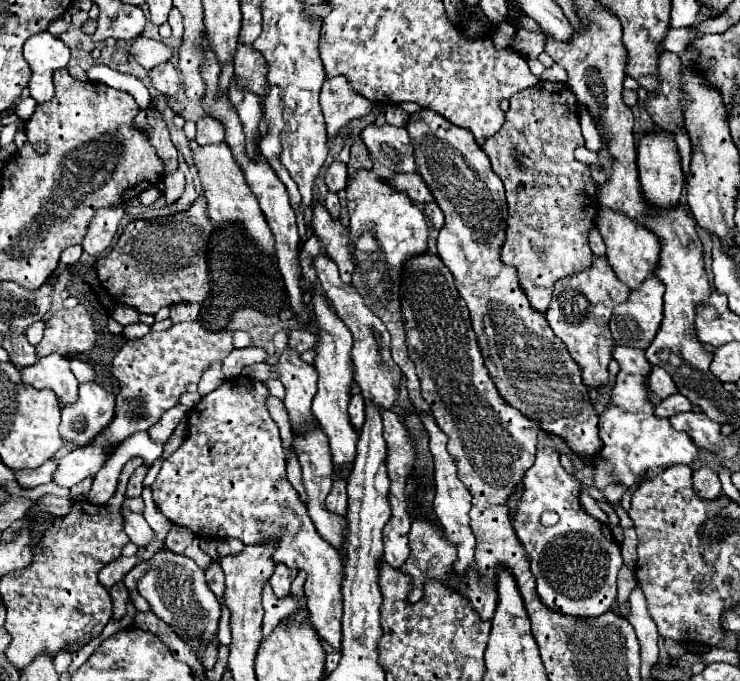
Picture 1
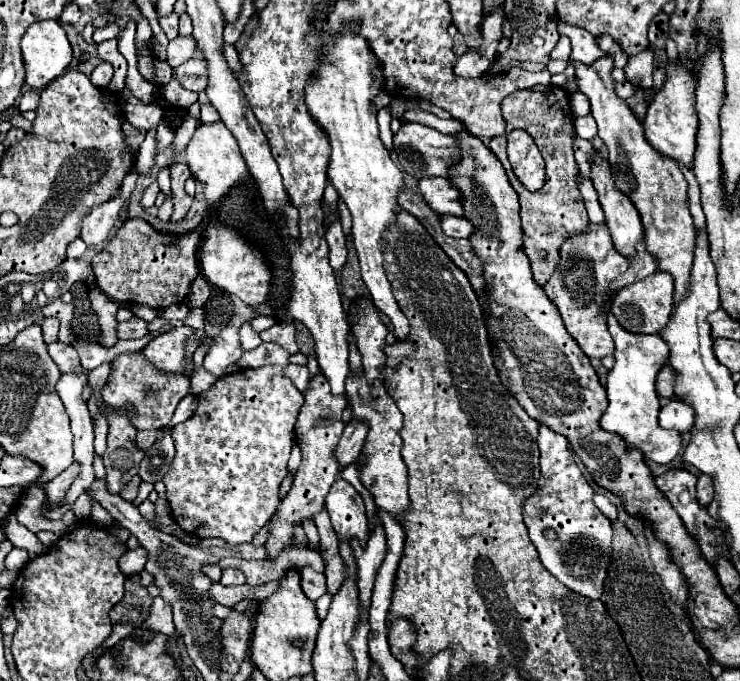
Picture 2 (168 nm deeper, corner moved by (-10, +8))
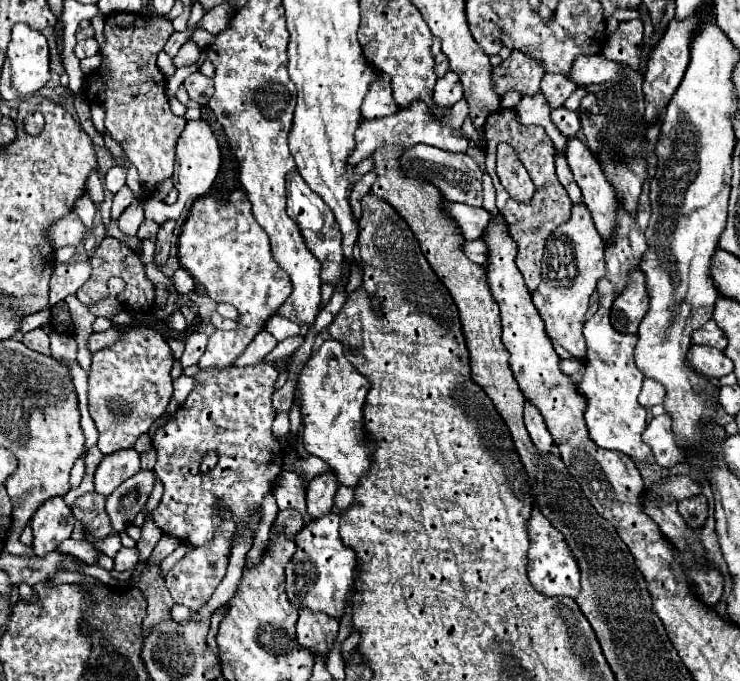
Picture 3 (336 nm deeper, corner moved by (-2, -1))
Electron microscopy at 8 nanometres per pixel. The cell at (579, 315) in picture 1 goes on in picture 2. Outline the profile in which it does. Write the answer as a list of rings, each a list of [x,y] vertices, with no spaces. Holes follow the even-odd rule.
[[[589,224],[587,232],[577,232],[575,236],[569,236],[563,242],[563,248],[559,248],[559,256],[559,266],[553,272],[551,280],[543,286],[543,290],[547,292],[549,300],[559,308],[567,332],[575,338],[579,348],[589,358],[593,356],[599,360],[613,354],[613,340],[607,330],[605,314],[599,312],[599,308],[603,306],[603,298],[607,292],[605,284],[611,284],[629,268],[627,258],[613,248],[605,224]]]

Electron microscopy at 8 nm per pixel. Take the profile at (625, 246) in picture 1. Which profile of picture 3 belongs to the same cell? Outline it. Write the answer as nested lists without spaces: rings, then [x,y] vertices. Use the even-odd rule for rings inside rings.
[[[577,137],[569,139],[569,143],[567,143],[567,163],[569,163],[571,171],[573,171],[573,177],[575,177],[577,185],[579,185],[581,191],[583,191],[583,201],[585,201],[587,209],[591,211],[591,217],[593,217],[593,221],[595,221],[595,227],[597,227],[599,235],[601,235],[603,241],[609,245],[609,243],[615,239],[615,227],[617,227],[617,199],[615,199],[613,187],[611,187],[609,181],[605,179],[605,175],[603,175],[603,171],[601,171],[601,167],[599,167],[599,161],[595,159],[595,155],[593,155],[593,153],[589,151],[589,147],[587,147],[581,139],[577,139]]]

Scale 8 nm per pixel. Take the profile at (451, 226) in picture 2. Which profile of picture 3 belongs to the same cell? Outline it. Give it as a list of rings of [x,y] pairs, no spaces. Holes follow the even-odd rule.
[[[473,239],[473,241],[463,241],[463,253],[477,265],[485,265],[487,263],[487,247],[483,245],[481,239]]]

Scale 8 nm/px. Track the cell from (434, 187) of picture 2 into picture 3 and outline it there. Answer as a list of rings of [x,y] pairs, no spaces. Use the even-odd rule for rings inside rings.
[[[443,199],[443,211],[457,223],[465,239],[481,239],[491,219],[491,215],[483,207],[469,207],[463,203],[449,201],[449,199]]]

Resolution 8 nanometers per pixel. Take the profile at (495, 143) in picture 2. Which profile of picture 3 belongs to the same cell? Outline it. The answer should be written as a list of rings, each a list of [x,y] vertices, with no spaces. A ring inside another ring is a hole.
[[[501,109],[501,111],[489,113],[487,123],[485,123],[485,137],[489,141],[485,169],[493,177],[493,185],[495,185],[495,191],[497,191],[497,209],[499,209],[499,213],[503,213],[503,217],[509,223],[509,233],[517,243],[517,267],[523,273],[527,289],[533,291],[541,281],[539,275],[541,275],[541,255],[543,255],[545,241],[553,233],[553,229],[557,229],[559,225],[569,221],[571,207],[573,207],[571,199],[567,197],[567,191],[563,189],[563,185],[559,183],[559,179],[555,175],[555,155],[557,155],[557,151],[555,151],[553,141],[547,137],[545,129],[537,127],[537,125],[521,125],[515,109]],[[501,141],[507,141],[515,149],[517,157],[527,167],[527,171],[529,171],[529,175],[535,183],[537,191],[535,191],[535,195],[529,203],[513,201],[509,197],[509,193],[499,183],[499,177],[495,173],[495,147]]]

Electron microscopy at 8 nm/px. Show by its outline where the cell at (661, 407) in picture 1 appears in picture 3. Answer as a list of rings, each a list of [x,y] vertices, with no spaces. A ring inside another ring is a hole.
[[[667,415],[655,417],[643,431],[643,441],[653,449],[655,461],[661,467],[669,469],[679,461],[683,461],[683,453],[679,453],[679,447],[671,437],[671,417]]]

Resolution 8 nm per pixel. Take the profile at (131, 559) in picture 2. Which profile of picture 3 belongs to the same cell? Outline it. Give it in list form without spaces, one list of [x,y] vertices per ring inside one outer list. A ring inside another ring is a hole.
[[[123,547],[115,555],[113,561],[115,561],[115,571],[131,571],[139,561],[139,551],[137,551],[137,547],[133,547],[133,549],[125,549]]]

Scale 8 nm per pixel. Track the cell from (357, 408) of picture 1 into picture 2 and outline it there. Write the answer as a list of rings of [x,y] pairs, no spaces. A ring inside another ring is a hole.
[[[351,420],[345,426],[343,436],[341,436],[339,444],[335,446],[335,458],[339,460],[339,470],[347,468],[349,464],[353,464],[359,458],[365,436],[367,436],[367,424],[365,422]]]

